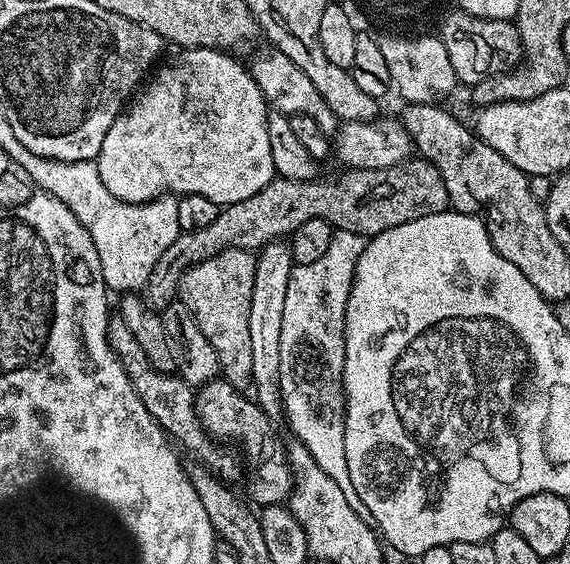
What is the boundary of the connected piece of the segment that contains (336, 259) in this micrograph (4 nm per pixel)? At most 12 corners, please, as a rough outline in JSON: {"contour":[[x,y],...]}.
{"contour":[[366,238],[294,265],[283,304],[284,421],[355,516],[345,440],[347,296]]}

